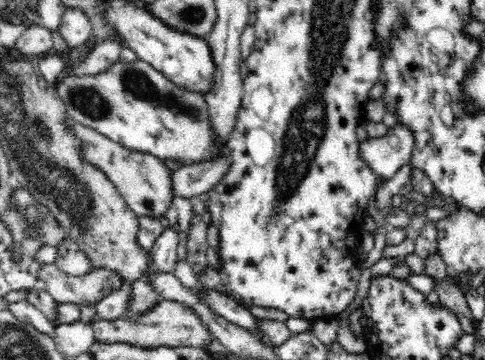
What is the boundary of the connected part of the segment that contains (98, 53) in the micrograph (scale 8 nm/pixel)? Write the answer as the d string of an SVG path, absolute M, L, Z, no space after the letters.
M107 39L94 44L91 54L72 71L75 77L93 76L107 72L113 64L120 61L121 45Z

